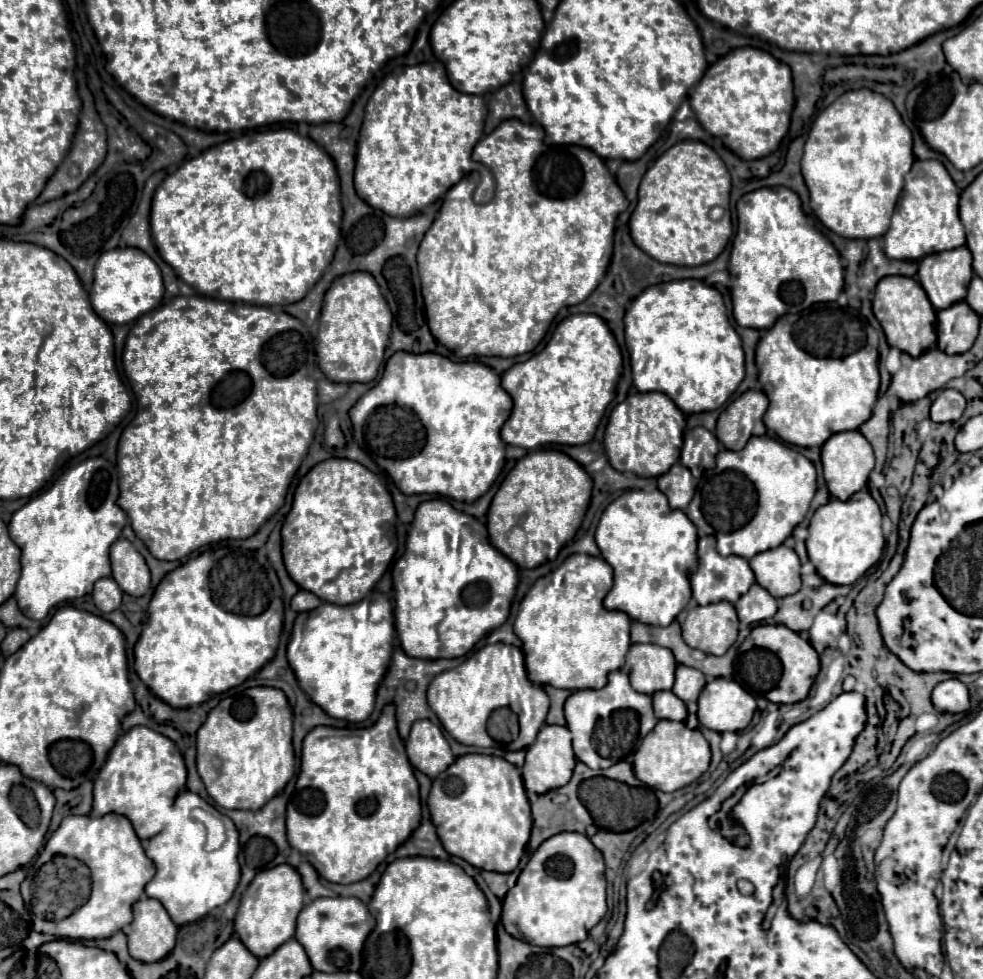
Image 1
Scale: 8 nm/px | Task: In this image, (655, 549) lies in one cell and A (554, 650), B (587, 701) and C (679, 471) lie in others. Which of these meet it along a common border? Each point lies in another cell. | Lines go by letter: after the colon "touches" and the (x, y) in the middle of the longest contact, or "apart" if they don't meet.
A: touches (610, 589)
B: apart
C: touches (668, 502)

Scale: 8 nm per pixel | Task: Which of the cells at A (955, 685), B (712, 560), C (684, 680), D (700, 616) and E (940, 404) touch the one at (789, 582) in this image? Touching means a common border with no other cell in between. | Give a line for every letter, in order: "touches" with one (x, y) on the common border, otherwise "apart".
A: apart
B: touches (752, 570)
C: apart
D: apart
E: apart

